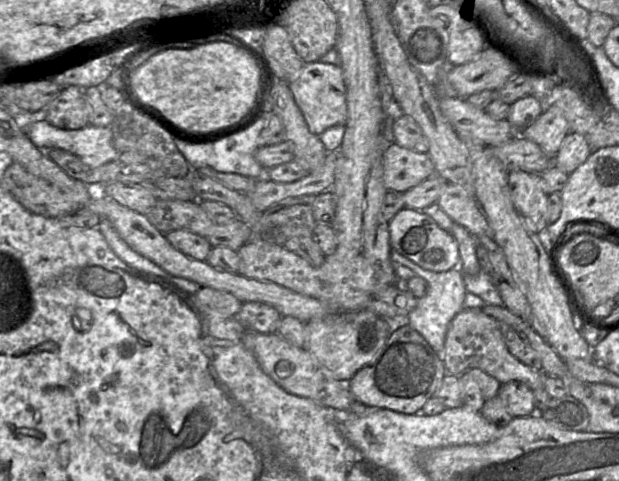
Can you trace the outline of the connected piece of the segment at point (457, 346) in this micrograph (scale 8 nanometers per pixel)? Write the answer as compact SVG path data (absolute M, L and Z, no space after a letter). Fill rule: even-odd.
M464 308L450 322L446 333L443 362L446 374L459 376L478 368L494 377L501 384L520 381L530 389L544 387L545 374L519 361L508 350L499 322L482 312L482 308Z

